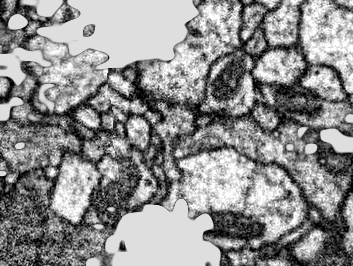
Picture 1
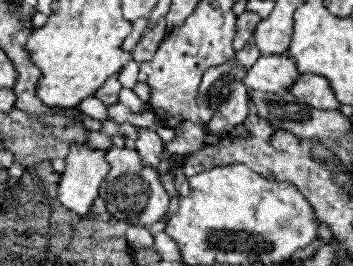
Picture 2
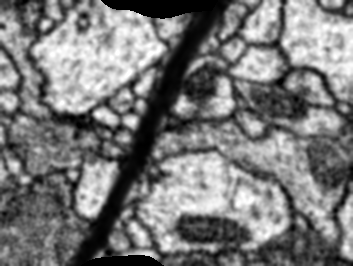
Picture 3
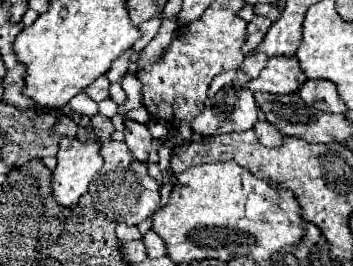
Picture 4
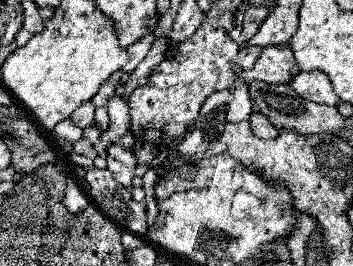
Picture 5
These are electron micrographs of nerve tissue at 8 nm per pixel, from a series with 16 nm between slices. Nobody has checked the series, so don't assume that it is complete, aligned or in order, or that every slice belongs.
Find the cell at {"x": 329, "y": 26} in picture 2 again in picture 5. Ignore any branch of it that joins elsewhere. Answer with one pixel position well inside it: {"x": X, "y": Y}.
{"x": 349, "y": 46}

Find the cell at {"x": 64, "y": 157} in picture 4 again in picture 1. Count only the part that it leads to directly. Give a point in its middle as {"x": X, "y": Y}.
{"x": 72, "y": 194}

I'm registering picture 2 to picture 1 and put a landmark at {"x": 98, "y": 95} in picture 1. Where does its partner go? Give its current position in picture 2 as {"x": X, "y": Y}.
{"x": 105, "y": 86}

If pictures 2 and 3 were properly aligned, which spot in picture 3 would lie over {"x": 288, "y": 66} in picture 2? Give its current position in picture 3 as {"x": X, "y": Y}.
{"x": 278, "y": 59}

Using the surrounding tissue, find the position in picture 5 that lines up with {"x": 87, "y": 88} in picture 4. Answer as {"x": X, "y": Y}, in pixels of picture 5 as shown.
{"x": 73, "y": 113}

